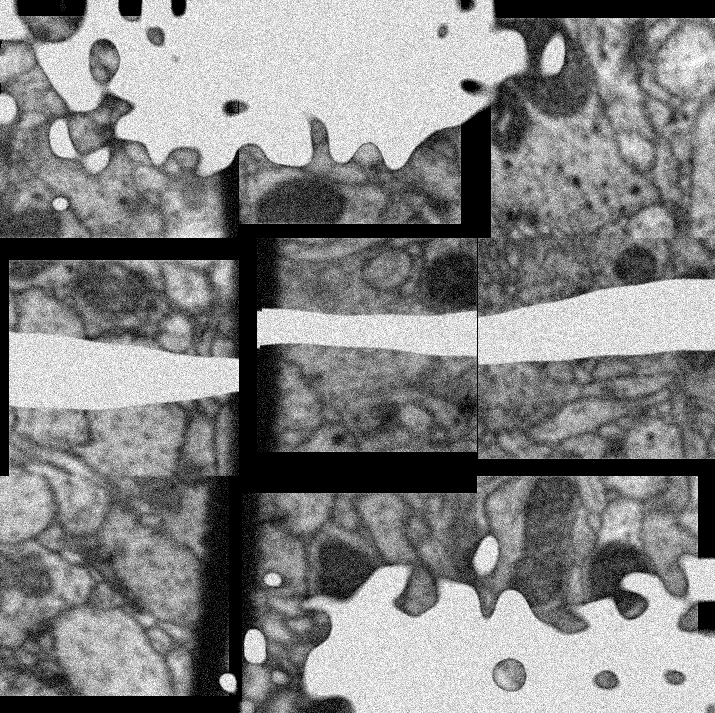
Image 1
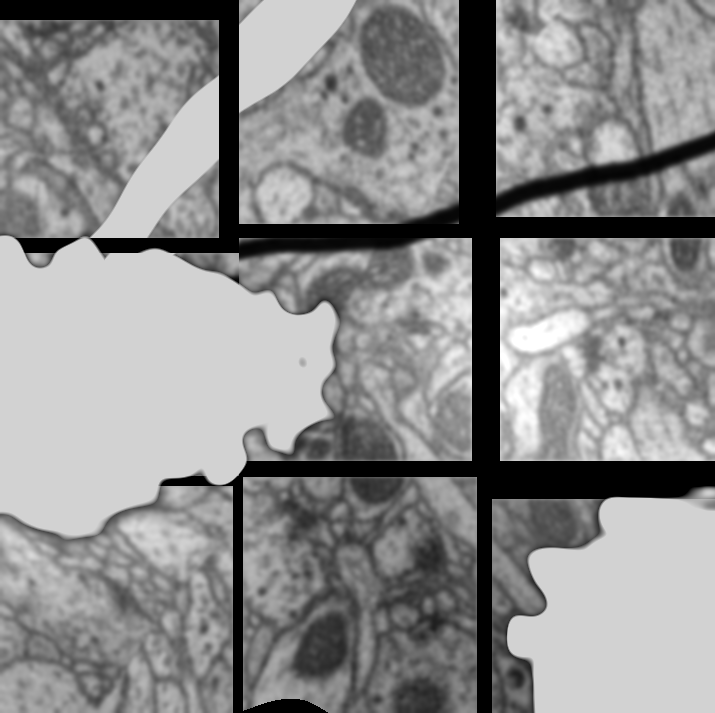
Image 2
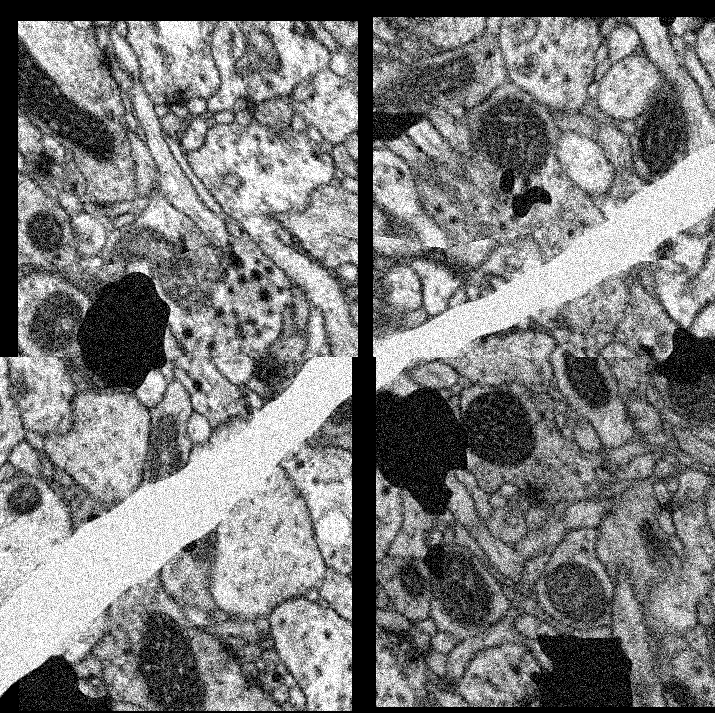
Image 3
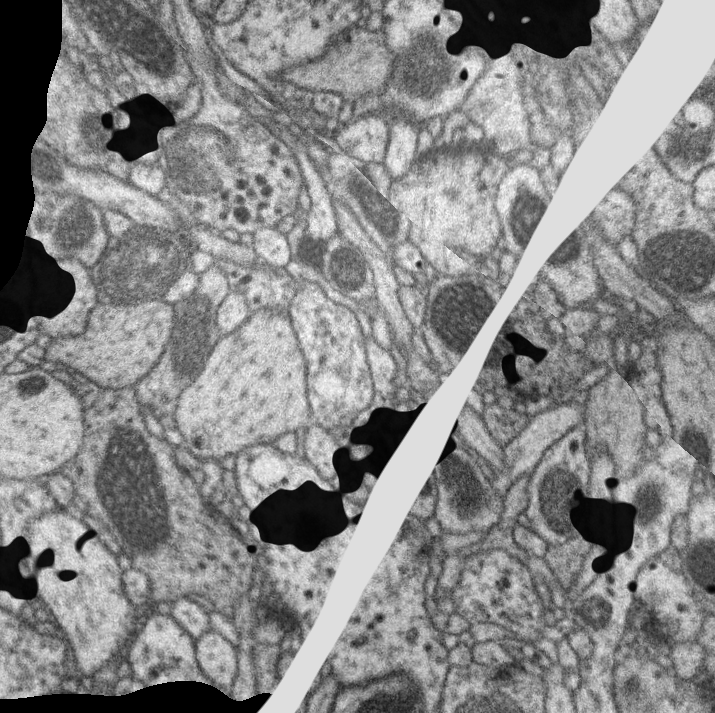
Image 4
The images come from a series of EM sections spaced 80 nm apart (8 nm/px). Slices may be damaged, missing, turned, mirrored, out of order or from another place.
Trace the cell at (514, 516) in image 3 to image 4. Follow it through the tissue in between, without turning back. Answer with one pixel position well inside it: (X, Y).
(502, 424)

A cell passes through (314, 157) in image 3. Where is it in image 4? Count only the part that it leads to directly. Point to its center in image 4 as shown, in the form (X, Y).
(276, 34)

